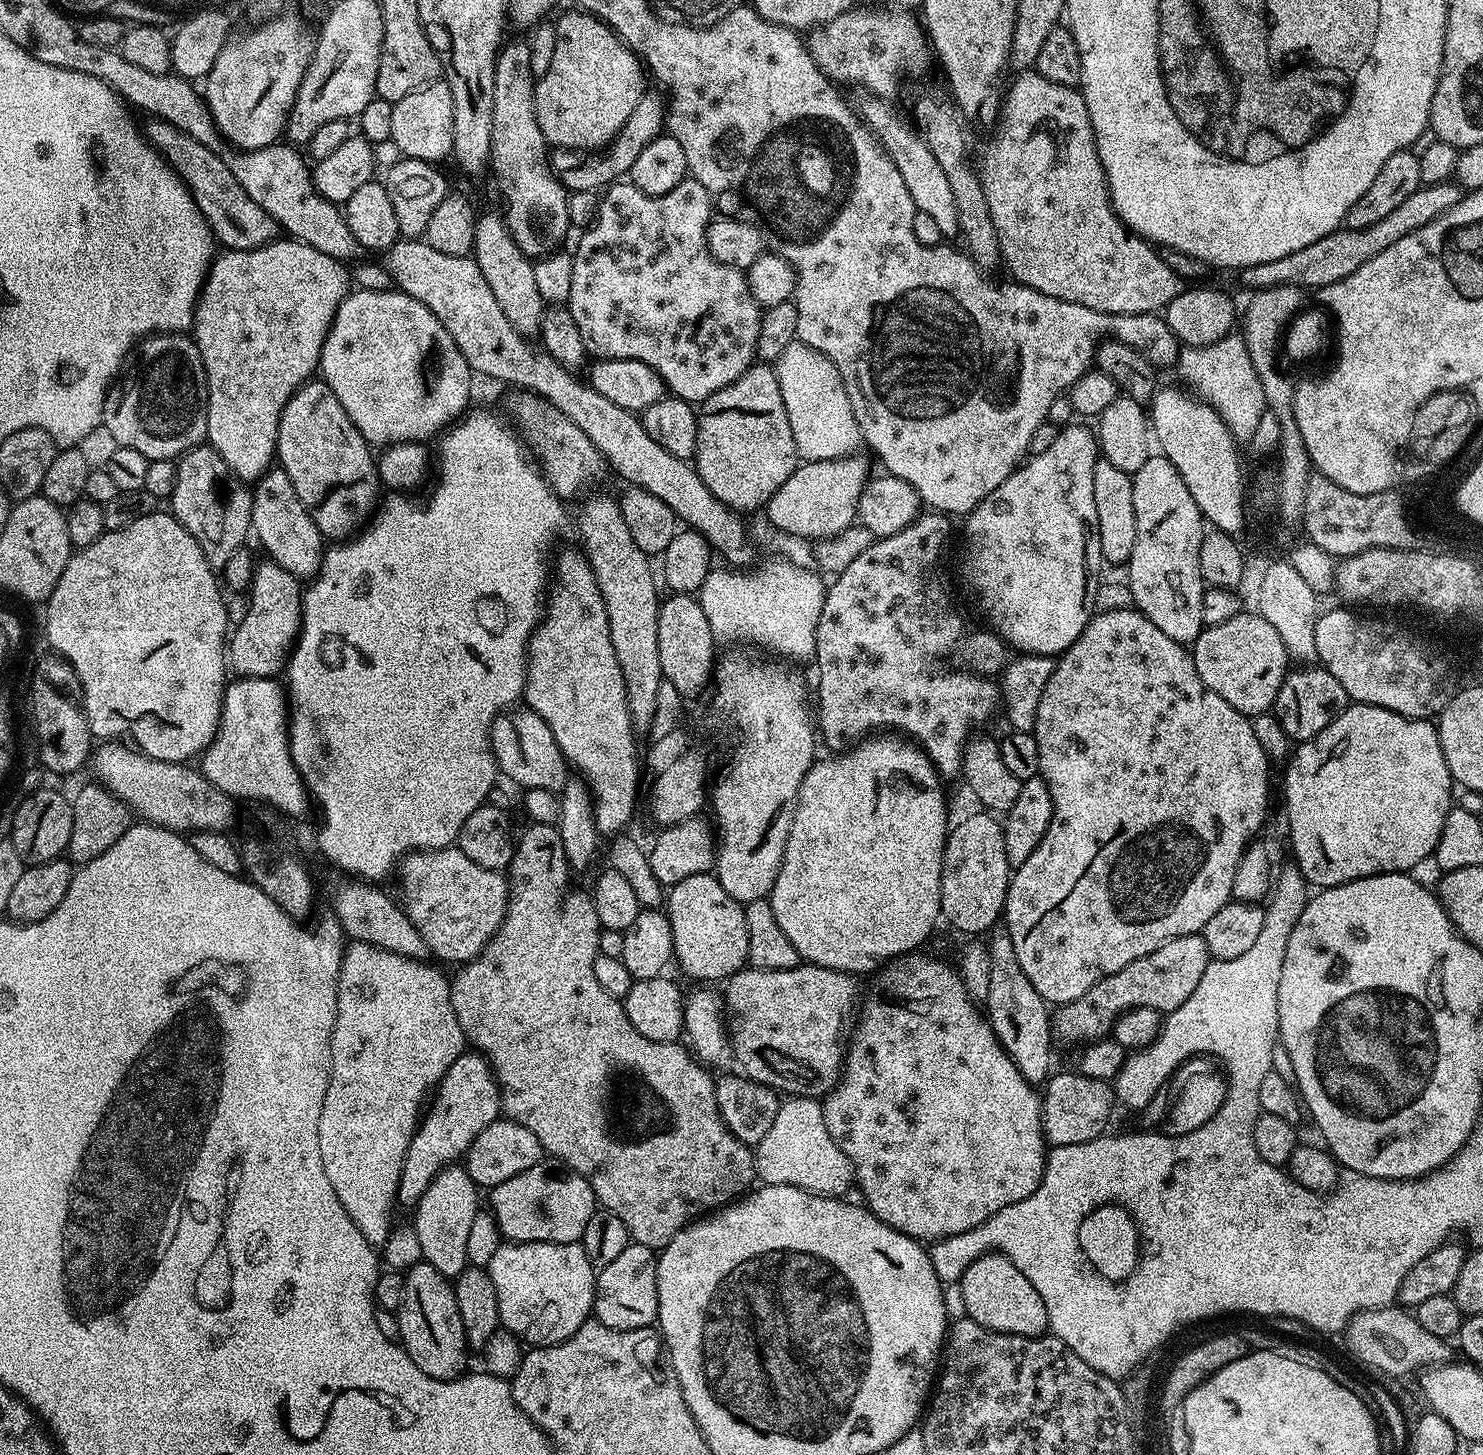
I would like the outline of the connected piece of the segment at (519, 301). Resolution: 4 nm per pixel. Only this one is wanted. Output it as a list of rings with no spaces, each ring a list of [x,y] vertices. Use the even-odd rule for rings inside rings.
[[[488,212],[477,219],[471,255],[478,270],[482,270],[482,278],[486,278],[498,306],[502,306],[502,314],[510,318],[510,326],[514,326],[514,330],[518,330],[526,338],[535,337],[540,331],[540,319],[546,305],[542,294],[538,294],[534,263],[529,256],[522,254],[522,250],[518,250],[518,242],[514,242],[512,231],[503,215],[495,216]]]

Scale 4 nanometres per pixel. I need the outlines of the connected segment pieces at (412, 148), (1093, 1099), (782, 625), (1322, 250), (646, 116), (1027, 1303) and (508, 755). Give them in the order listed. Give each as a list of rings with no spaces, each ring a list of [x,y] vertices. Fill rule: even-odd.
[[[437,82],[414,94],[406,94],[398,103],[392,105],[394,119],[390,125],[391,143],[396,144],[401,157],[410,160],[440,162],[443,156],[452,156],[454,142],[454,98],[450,86]]]
[[[1079,1070],[1058,1072],[1049,1075],[1042,1088],[1040,1109],[1045,1141],[1052,1146],[1070,1146],[1098,1138],[1105,1131],[1104,1123],[1108,1120],[1108,1100],[1100,1096],[1101,1081]]]
[[[783,558],[773,559],[766,561],[761,568],[753,567],[751,570],[723,572],[720,566],[713,567],[706,582],[702,582],[698,593],[702,611],[706,613],[706,622],[710,622],[712,636],[717,642],[745,640],[748,644],[757,644],[758,647],[765,648],[765,650],[760,649],[765,653],[788,662],[811,661],[816,654],[816,627],[818,618],[822,614],[825,581],[820,581],[813,570],[792,565]]]
[[[1445,182],[1443,184],[1430,184],[1422,186],[1394,214],[1388,214],[1382,218],[1382,222],[1376,222],[1369,228],[1341,227],[1335,232],[1326,234],[1326,238],[1318,238],[1318,242],[1306,246],[1303,250],[1294,250],[1294,254],[1286,254],[1286,258],[1274,258],[1274,262],[1262,262],[1258,266],[1250,266],[1243,269],[1244,284],[1251,290],[1261,288],[1273,288],[1283,284],[1293,284],[1295,288],[1301,290],[1319,290],[1330,286],[1334,282],[1342,282],[1342,278],[1350,278],[1358,266],[1366,266],[1370,258],[1375,258],[1377,254],[1382,254],[1394,242],[1399,242],[1401,238],[1406,238],[1414,230],[1434,222],[1442,214],[1459,203],[1462,197],[1462,189],[1455,182]]]
[[[652,90],[645,91],[644,97],[634,106],[630,118],[626,118],[626,126],[618,130],[618,134],[612,139],[612,143],[603,150],[593,151],[591,154],[565,154],[556,150],[551,153],[550,167],[558,174],[558,179],[569,193],[576,192],[596,192],[607,189],[617,183],[621,178],[627,177],[631,173],[638,154],[654,142],[666,128],[666,100],[663,95]]]
[[[986,1252],[979,1256],[962,1274],[958,1281],[962,1290],[962,1302],[966,1302],[967,1319],[978,1322],[995,1332],[1015,1336],[1042,1336],[1049,1331],[1046,1306],[1030,1286],[1026,1274],[1014,1266],[999,1252]]]
[[[516,706],[496,716],[488,738],[497,769],[503,775],[505,772],[514,783],[520,784],[521,789],[541,788],[559,793],[563,788],[569,767],[560,753],[558,742],[554,742],[554,734],[550,734],[550,726],[546,726],[546,722],[542,722],[542,718],[538,718],[531,708]]]

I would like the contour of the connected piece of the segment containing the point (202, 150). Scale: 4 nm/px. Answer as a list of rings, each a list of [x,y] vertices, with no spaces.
[[[153,119],[151,123],[146,131],[147,139],[188,187],[188,193],[210,226],[212,239],[217,245],[234,252],[245,252],[271,244],[281,235],[282,229],[276,220],[270,218],[270,214],[266,214],[266,210],[262,210],[262,206],[258,206],[258,202],[254,202],[254,198],[250,198],[242,186],[238,186],[238,178],[230,174],[219,151],[202,146],[202,142],[190,138],[164,120]]]

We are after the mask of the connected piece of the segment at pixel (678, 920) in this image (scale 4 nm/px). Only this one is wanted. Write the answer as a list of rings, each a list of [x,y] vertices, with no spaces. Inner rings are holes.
[[[706,872],[694,874],[690,878],[682,878],[682,882],[671,885],[666,892],[666,915],[672,931],[672,954],[675,963],[677,965],[680,963],[680,968],[686,975],[700,980],[696,982],[727,981],[728,977],[748,964],[744,905],[730,894],[726,894],[726,890],[715,875]]]

